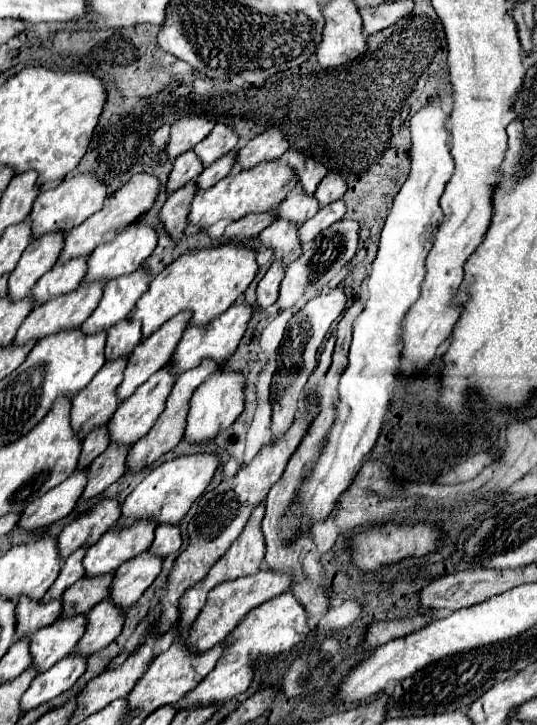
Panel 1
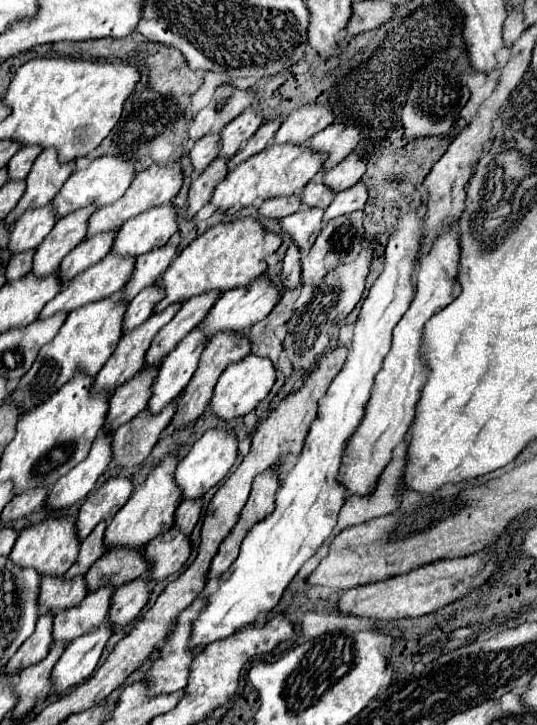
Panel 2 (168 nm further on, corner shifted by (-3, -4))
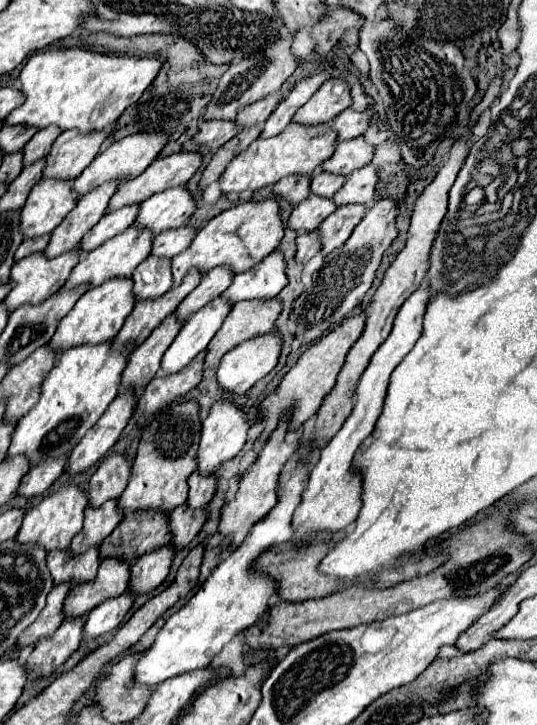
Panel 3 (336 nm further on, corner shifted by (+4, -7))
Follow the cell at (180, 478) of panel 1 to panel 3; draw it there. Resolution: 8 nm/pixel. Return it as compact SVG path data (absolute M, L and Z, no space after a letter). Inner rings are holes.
M217 400L207 418L203 420L203 430L201 430L201 446L199 446L199 472L215 472L223 462L231 460L245 444L247 440L247 430L249 430L249 420L245 416L245 412L229 400Z

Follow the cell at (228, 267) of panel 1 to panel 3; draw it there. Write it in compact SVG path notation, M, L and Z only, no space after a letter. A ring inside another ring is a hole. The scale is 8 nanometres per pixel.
M271 196L259 202L251 200L251 202L237 204L217 214L213 220L209 220L207 226L199 230L191 246L173 258L173 286L179 286L187 270L193 266L197 266L203 274L221 264L229 264L235 274L245 272L253 268L257 262L261 262L265 256L269 256L279 246L283 232L285 228L279 216L277 198Z

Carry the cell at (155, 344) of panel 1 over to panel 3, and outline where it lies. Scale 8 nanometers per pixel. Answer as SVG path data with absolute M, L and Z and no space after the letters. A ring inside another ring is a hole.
M217 266L215 270L207 272L207 274L201 278L201 284L177 306L179 320L185 322L185 320L191 318L197 310L201 310L207 302L211 302L215 296L223 294L223 292L231 286L233 276L235 276L235 274L231 274L231 268L229 268L229 266Z

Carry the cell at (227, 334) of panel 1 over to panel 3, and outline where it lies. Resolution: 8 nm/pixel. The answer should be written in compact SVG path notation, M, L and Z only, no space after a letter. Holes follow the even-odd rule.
M279 250L263 258L255 268L235 274L233 284L223 292L223 296L237 304L239 300L253 300L253 298L273 298L287 286L285 274L285 260Z

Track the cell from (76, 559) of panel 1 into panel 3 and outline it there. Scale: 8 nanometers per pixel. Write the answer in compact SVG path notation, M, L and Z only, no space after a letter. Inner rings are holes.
M117 500L105 502L99 508L87 506L81 534L75 536L75 540L71 540L71 552L83 554L89 546L97 546L99 542L103 542L121 522L121 518L123 518L123 510L117 508Z

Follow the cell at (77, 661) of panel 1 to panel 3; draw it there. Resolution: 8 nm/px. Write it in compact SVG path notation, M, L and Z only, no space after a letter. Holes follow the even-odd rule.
M125 590L121 596L109 598L107 602L101 602L95 610L87 614L83 634L85 636L103 636L113 632L125 618L133 604L133 594Z

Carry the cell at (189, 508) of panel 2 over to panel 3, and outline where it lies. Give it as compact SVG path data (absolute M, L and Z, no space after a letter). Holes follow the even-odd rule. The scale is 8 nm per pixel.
M191 474L189 478L189 500L191 508L207 506L217 490L217 474Z

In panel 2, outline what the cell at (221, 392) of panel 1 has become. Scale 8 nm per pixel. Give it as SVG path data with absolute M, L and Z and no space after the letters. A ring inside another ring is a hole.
M246 355L242 361L228 365L226 371L222 371L222 375L218 377L218 383L214 387L214 395L212 395L212 401L210 401L210 409L222 421L244 417L250 411L254 411L256 405L268 395L274 381L276 381L276 373L274 373L270 359Z

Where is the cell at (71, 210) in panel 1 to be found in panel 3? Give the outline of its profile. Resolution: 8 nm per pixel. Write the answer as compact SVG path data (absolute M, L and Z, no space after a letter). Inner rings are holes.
M137 132L131 134L119 142L109 144L103 152L99 152L99 156L83 170L81 176L75 178L73 188L83 196L87 192L91 192L95 186L101 186L109 180L129 180L135 178L137 174L141 174L163 150L163 146L167 144L167 136L163 132Z

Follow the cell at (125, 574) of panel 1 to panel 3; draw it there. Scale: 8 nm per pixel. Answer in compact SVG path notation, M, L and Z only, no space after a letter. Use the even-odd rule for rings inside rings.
M187 504L179 506L179 510L171 510L169 526L173 530L173 546L175 550L185 548L201 530L205 520L209 518L207 508L191 510Z

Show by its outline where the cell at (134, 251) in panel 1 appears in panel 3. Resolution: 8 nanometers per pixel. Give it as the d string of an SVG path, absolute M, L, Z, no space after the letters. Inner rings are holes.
M187 186L167 188L141 202L135 226L161 234L165 230L185 226L195 210L197 204Z

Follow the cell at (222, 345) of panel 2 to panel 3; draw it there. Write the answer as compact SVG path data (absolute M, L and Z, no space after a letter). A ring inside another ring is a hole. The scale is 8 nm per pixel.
M279 296L267 300L251 300L251 302L237 302L229 316L225 318L219 332L213 336L213 342L207 346L205 358L205 372L215 374L219 360L235 348L239 342L255 336L265 334L275 328L275 320L279 318L283 302Z

